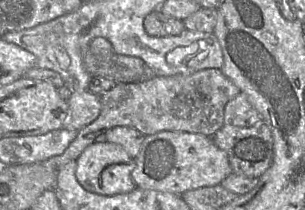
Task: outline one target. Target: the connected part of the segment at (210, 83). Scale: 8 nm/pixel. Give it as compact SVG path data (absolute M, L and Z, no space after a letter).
M214 68L199 70L190 75L178 74L165 77L151 75L138 82L117 83L113 88L100 95L101 112L99 116L78 131L77 136L63 154L54 156L43 163L46 167L59 169L69 161L76 161L81 153L95 142L96 137L117 126L134 128L145 136L161 131L178 131L199 133L212 137L224 125L225 105L239 92L241 92L240 89L220 69Z

